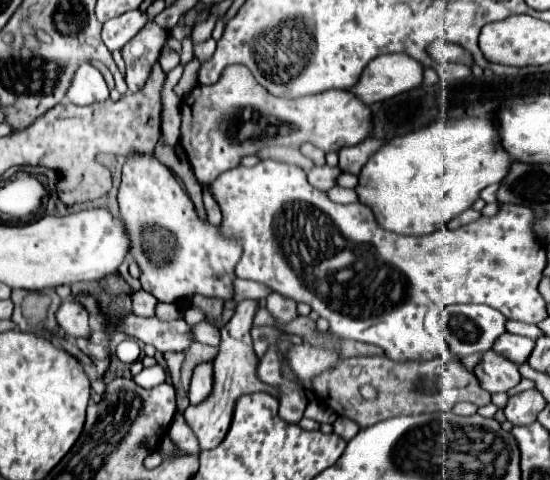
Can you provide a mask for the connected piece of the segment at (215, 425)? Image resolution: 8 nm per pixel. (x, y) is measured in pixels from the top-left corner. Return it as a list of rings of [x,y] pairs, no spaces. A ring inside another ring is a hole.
[[[243,300],[237,304],[231,320],[221,328],[221,344],[219,344],[219,354],[213,360],[213,372],[215,372],[215,386],[199,406],[189,406],[185,410],[185,420],[199,438],[201,450],[215,448],[223,442],[231,418],[233,418],[233,408],[239,396],[243,394],[256,393],[269,390],[273,398],[279,398],[279,390],[275,386],[267,386],[257,378],[257,364],[259,358],[253,350],[253,340],[251,340],[251,322],[255,316],[255,310],[259,308],[259,300]]]

